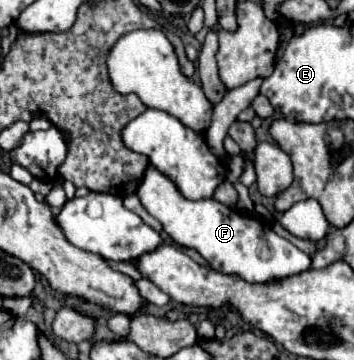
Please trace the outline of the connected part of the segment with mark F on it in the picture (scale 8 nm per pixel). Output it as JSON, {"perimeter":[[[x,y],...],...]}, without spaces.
{"perimeter":[[[151,166],[137,188],[137,196],[147,212],[163,224],[163,230],[177,244],[195,248],[217,272],[237,274],[247,282],[269,282],[305,272],[311,266],[311,258],[289,240],[277,236],[269,222],[259,220],[253,214],[243,214],[217,200],[183,200],[183,196],[175,192],[175,184],[171,184],[165,176],[159,176],[159,172]]]}

